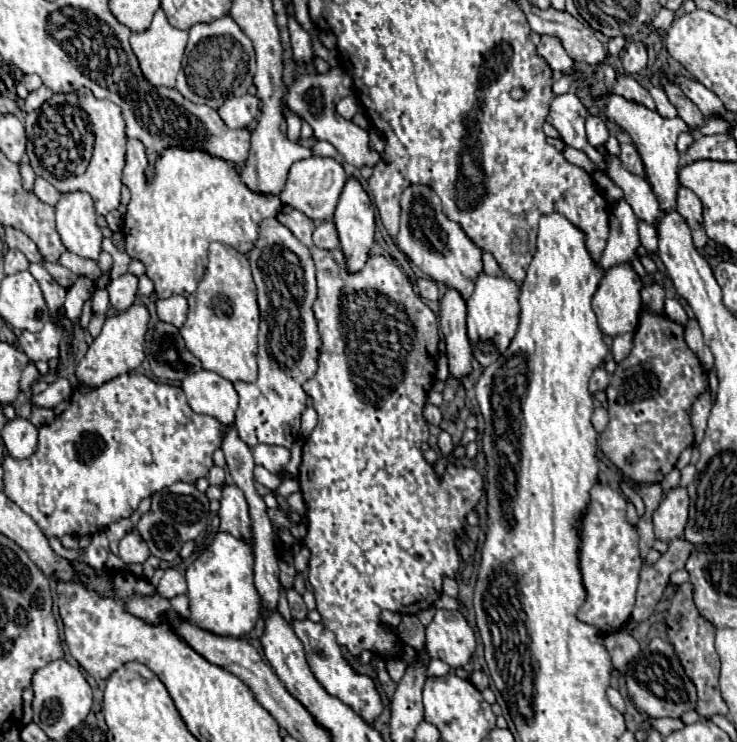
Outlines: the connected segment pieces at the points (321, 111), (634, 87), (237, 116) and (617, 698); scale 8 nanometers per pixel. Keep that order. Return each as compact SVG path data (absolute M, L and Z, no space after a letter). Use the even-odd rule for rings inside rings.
M332 67L324 75L318 73L318 77L304 77L304 75L296 77L286 87L286 107L314 129L314 137L318 141L332 143L338 149L338 153L344 157L346 163L350 163L354 167L362 167L362 165L372 167L374 161L378 161L380 153L376 153L368 147L368 133L362 127L354 125L352 121L346 121L344 117L340 117L336 113L336 99L340 101L342 97L348 97L352 93L354 93L352 77L342 67Z
M620 75L612 93L622 93L622 97L630 97L632 101L642 101L642 105L646 105L648 109L656 109L650 93L630 75Z
M252 95L232 97L224 101L224 105L218 109L218 115L232 129L248 127L258 113L258 103L260 103L258 97L252 97Z
M609 687L607 690L607 697L610 705L614 707L614 709L618 709L620 713L624 714L626 711L626 703L623 696L616 689Z

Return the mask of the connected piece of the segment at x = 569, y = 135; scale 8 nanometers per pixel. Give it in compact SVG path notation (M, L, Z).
M574 91L554 97L550 105L550 115L548 121L556 127L560 133L562 141L566 145L572 145L584 153L590 155L590 159L604 171L606 169L606 159L596 153L596 149L586 141L586 131L584 131L584 121L588 117L588 109L582 105L582 101L576 97Z

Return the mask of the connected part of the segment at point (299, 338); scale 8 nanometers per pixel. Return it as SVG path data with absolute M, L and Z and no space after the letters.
M266 219L260 225L260 237L248 253L254 283L258 289L258 307L260 307L260 335L258 335L258 379L254 383L236 381L234 389L240 395L240 407L236 411L236 429L242 441L248 447L258 443L292 447L300 437L300 415L306 409L306 393L302 383L314 377L318 369L318 355L322 339L318 333L316 317L312 305L316 301L316 267L310 257L310 251L292 235L292 231L276 219Z

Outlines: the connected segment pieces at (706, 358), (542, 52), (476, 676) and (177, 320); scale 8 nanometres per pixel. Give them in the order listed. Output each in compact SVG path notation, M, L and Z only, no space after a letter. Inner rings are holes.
M690 319L690 321L688 321L688 325L686 325L686 329L684 329L684 337L686 337L688 347L694 351L694 355L696 355L698 361L700 361L700 365L704 367L704 371L706 371L706 373L712 371L712 367L714 367L714 357L712 357L710 349L706 347L706 343L704 343L704 339L702 339L702 331L700 331L696 319Z
M542 35L540 43L536 47L536 53L540 57L544 57L544 61L548 63L548 67L552 71L560 71L564 75L574 75L576 73L576 63L562 49L562 43L558 41L558 37L546 37L546 35Z
M482 670L474 671L470 675L470 682L480 691L488 688L490 686L489 676Z
M172 295L168 299L156 301L156 313L160 321L172 323L176 327L182 327L188 313L188 301L182 295Z

